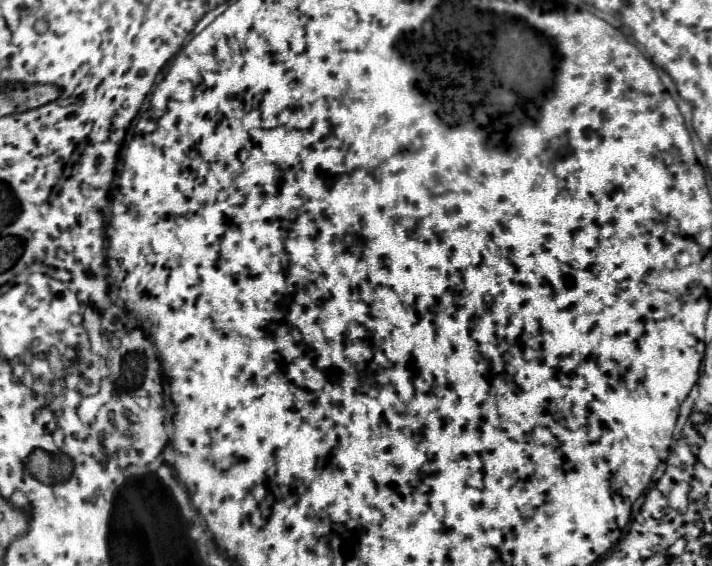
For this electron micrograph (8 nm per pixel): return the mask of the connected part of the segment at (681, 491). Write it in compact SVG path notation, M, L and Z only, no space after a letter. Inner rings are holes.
M687 482L677 483L669 495L668 498L669 506L683 513L684 511L683 509L687 508L687 500L688 500L686 499L685 504L685 496L687 496L685 493L689 493L690 489L691 486Z

